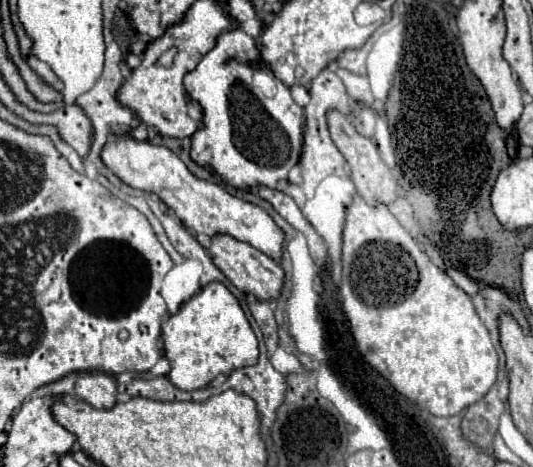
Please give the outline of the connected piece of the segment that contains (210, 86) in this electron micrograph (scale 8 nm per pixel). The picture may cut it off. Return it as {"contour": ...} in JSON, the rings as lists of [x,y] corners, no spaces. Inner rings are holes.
{"contour":[[[232,27],[218,35],[214,49],[184,77],[186,93],[200,103],[204,113],[202,129],[190,137],[190,157],[196,165],[214,169],[234,189],[276,189],[300,159],[302,107],[294,103],[290,89],[280,81],[276,81],[276,93],[270,97],[256,89],[252,77],[260,69],[250,67],[246,59],[254,59],[254,39],[242,27]]]}

